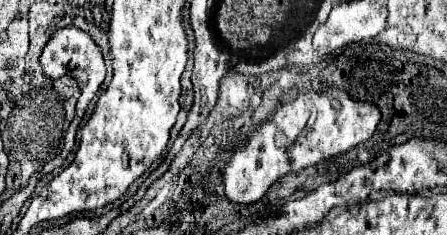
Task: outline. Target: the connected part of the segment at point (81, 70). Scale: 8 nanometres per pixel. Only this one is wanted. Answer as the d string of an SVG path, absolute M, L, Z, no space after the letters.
M76 27L58 29L52 35L52 41L48 41L42 51L42 71L52 79L70 75L78 81L78 85L82 89L82 103L76 105L74 125L80 125L90 101L96 97L96 93L98 93L98 89L106 77L106 63L104 63L100 47L84 31L80 31Z

